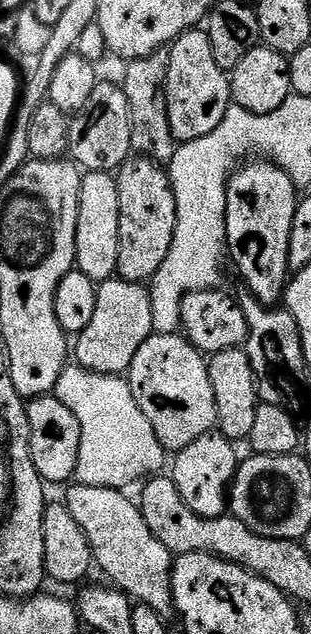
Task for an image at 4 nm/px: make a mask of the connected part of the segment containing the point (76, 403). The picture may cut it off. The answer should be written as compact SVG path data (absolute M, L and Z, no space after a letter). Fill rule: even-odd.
M78 364L66 365L59 382L56 383L54 396L63 402L79 420L81 428L81 442L79 446L78 462L76 464L76 483L87 486L103 486L104 488L126 489L127 485L138 480L160 473L167 464L167 453L155 435L151 422L131 392L128 381L121 376L103 375L93 372Z

